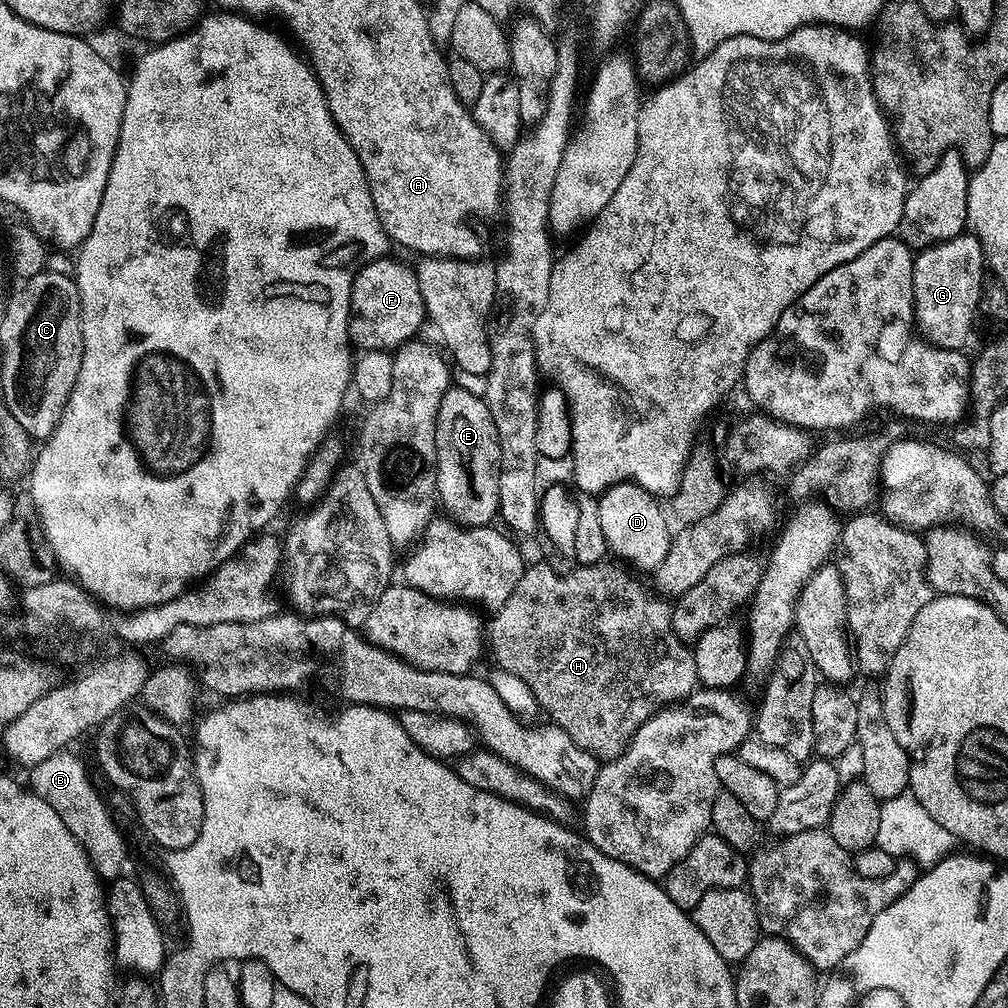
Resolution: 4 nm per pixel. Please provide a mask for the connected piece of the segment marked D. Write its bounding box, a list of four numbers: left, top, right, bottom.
[597,481,671,572]

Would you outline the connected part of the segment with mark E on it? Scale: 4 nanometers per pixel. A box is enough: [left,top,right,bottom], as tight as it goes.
[434,386,500,528]

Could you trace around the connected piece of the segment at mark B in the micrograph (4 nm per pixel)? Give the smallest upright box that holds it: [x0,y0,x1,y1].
[29,748,137,882]

